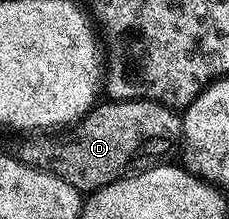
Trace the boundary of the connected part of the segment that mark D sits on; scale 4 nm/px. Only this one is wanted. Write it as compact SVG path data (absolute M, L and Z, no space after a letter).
M110 99L96 104L74 125L62 131L39 131L27 135L19 145L17 156L29 167L47 169L53 175L65 179L65 183L73 183L73 187L84 195L97 192L109 183L119 181L122 177L137 173L141 169L151 168L153 163L164 160L171 145L178 146L183 140L183 118L176 110L156 101L112 101Z

